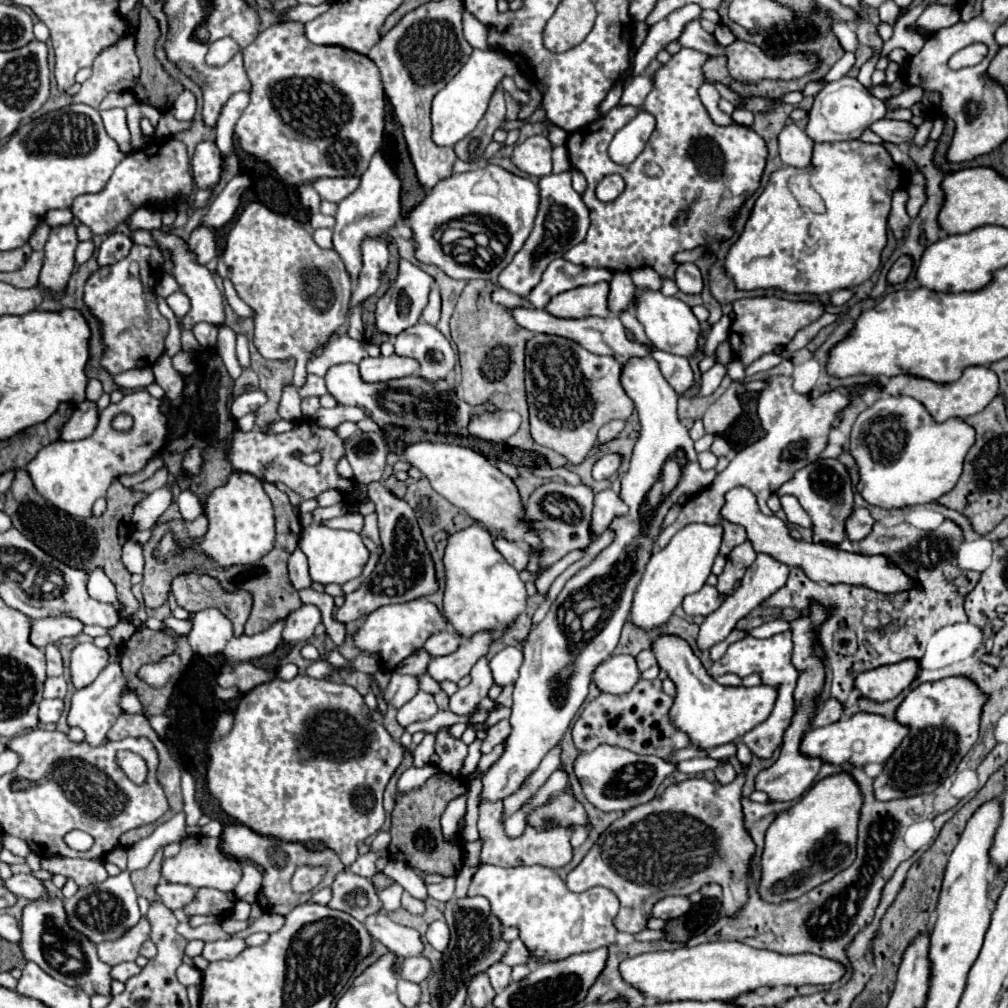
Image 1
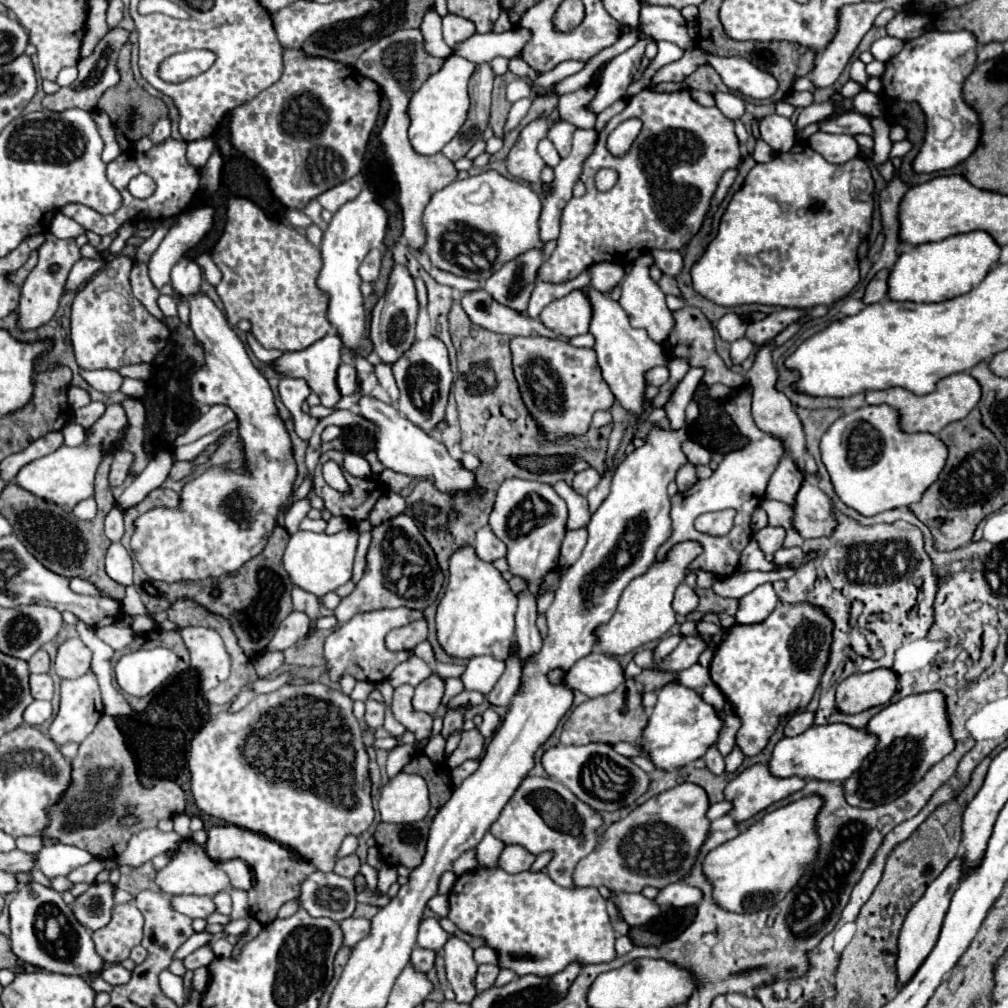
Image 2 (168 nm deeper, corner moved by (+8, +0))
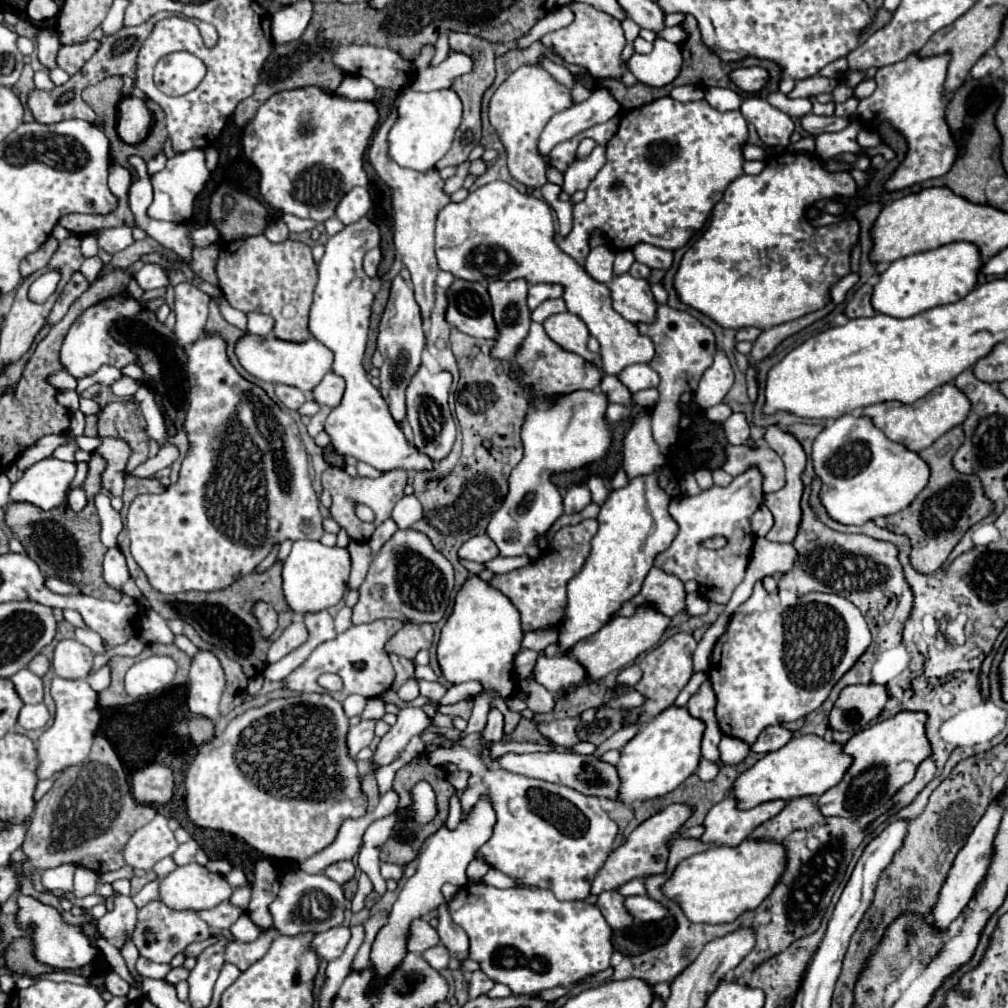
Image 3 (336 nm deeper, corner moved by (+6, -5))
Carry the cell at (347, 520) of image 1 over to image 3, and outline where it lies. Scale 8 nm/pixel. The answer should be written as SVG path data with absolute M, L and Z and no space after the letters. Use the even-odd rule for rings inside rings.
M202 333L202 337L198 341L194 341L194 345L186 347L186 355L188 355L188 383L190 383L190 407L186 413L186 421L184 421L184 429L188 431L188 439L190 439L190 453L182 463L180 469L180 479L176 485L170 485L162 495L138 495L128 509L128 535L132 541L132 557L136 559L136 563L142 567L142 571L146 573L150 585L154 589L158 589L160 593L182 593L182 591L216 591L216 589L224 589L230 583L234 583L236 579L252 573L258 563L270 553L270 549L276 543L282 543L284 539L320 539L324 535L322 529L322 515L318 509L318 497L312 489L310 483L310 475L308 475L308 455L306 449L302 445L300 433L296 423L292 423L294 419L284 413L268 395L264 389L260 389L258 385L246 381L236 367L230 363L228 355L226 355L226 341L220 335L208 335Z

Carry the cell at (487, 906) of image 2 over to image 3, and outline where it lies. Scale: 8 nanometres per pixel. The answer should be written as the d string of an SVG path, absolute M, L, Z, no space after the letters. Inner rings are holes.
M468 883L448 903L450 917L460 925L470 939L470 959L482 965L482 971L496 983L504 983L516 995L540 993L558 985L574 985L590 973L610 967L612 927L606 923L602 911L594 903L586 901L558 901L550 889L538 887L514 887L498 889L484 883Z

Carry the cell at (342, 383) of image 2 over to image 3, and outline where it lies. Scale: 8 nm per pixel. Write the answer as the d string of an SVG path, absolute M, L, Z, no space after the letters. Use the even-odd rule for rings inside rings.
M326 373L326 377L320 381L320 385L312 391L312 397L320 403L320 405L328 405L334 407L338 405L338 401L342 401L342 393L346 389L346 383L342 381L342 377L338 377L336 373Z

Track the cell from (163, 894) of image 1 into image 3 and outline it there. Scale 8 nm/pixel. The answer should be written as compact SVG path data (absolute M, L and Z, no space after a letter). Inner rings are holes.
M228 901L216 905L214 909L204 909L204 911L198 911L198 917L202 917L210 929L228 929L238 917L240 917L240 909L230 905Z

